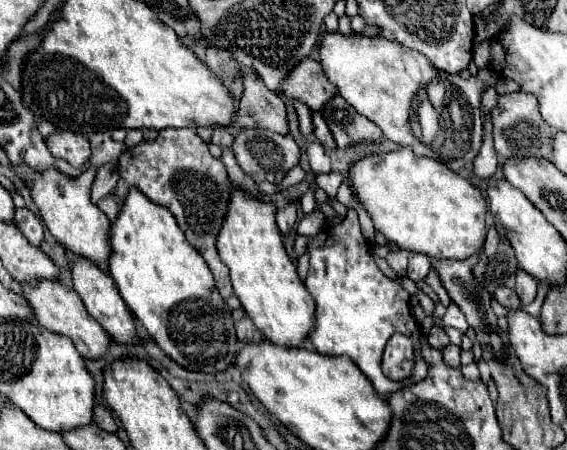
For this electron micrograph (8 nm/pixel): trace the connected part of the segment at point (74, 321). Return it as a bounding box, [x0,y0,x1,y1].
[23,280,111,360]

